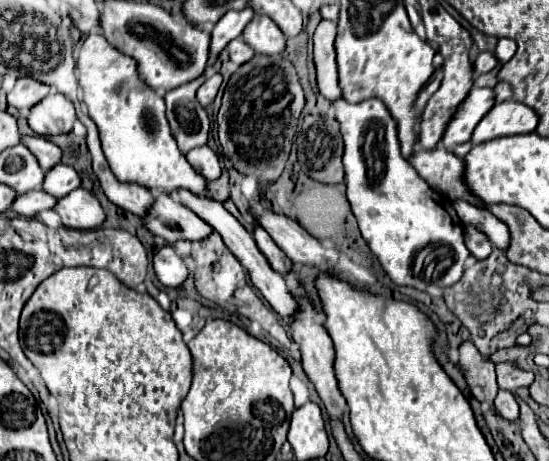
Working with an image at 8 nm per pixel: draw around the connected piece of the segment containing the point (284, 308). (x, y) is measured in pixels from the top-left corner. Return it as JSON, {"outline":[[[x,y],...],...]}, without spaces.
{"outline":[[[177,190],[177,192],[173,192],[173,196],[175,196],[183,206],[187,206],[189,210],[193,210],[201,220],[205,220],[215,232],[221,234],[221,238],[225,240],[225,246],[227,246],[227,248],[233,252],[233,256],[237,256],[237,260],[241,260],[241,264],[247,268],[253,286],[265,296],[265,300],[273,306],[273,310],[279,312],[279,314],[289,322],[289,318],[297,312],[297,302],[295,302],[293,296],[289,294],[289,288],[287,288],[283,276],[277,274],[277,272],[273,272],[273,268],[269,266],[269,262],[265,260],[265,256],[263,256],[261,250],[257,248],[253,236],[241,226],[241,222],[239,222],[233,214],[229,214],[229,212],[223,208],[221,202],[217,202],[217,200],[213,200],[213,198],[199,196],[199,194],[193,194],[193,192],[189,192],[189,190]]]}

